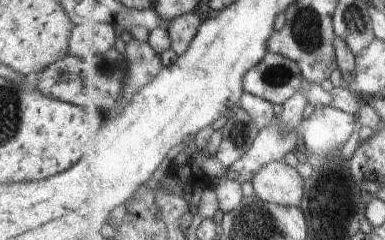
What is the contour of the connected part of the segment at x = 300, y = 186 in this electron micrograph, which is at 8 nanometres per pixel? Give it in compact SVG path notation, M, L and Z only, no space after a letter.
M285 160L265 165L253 179L253 185L261 199L281 205L301 207L307 195L307 179Z

